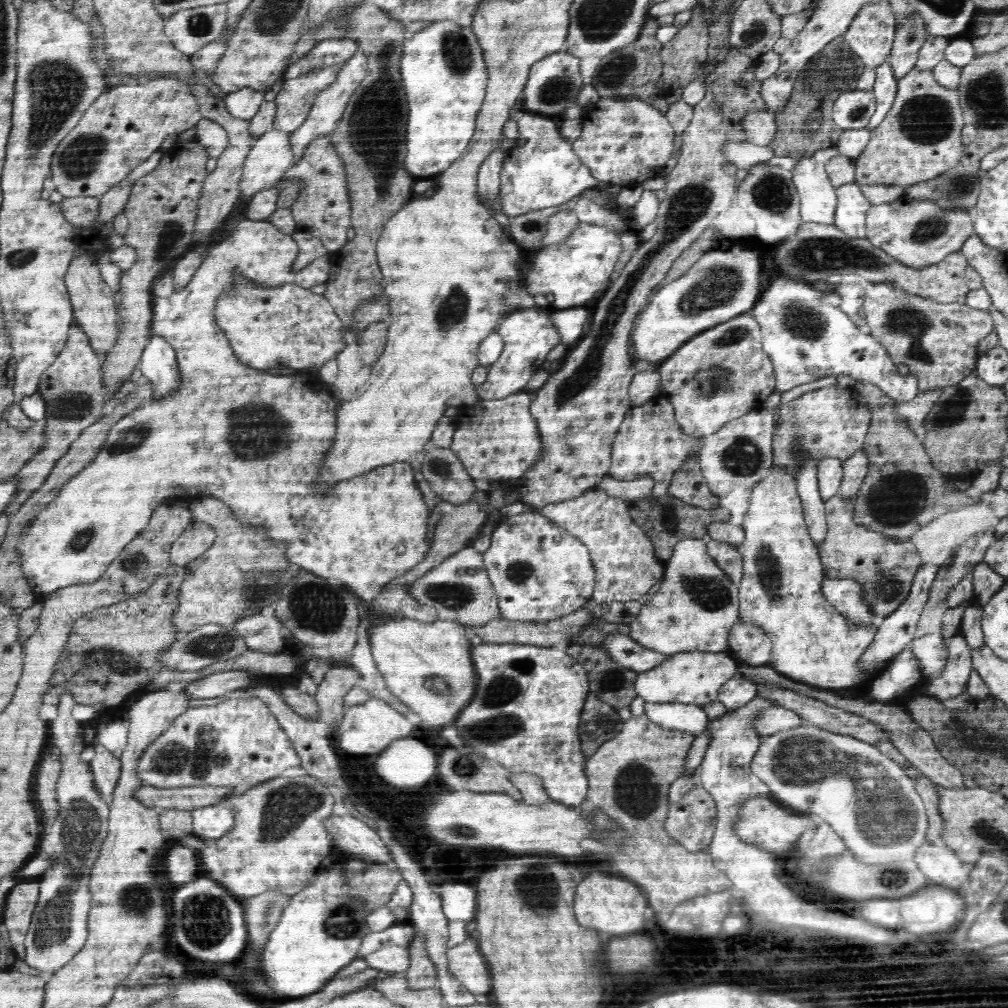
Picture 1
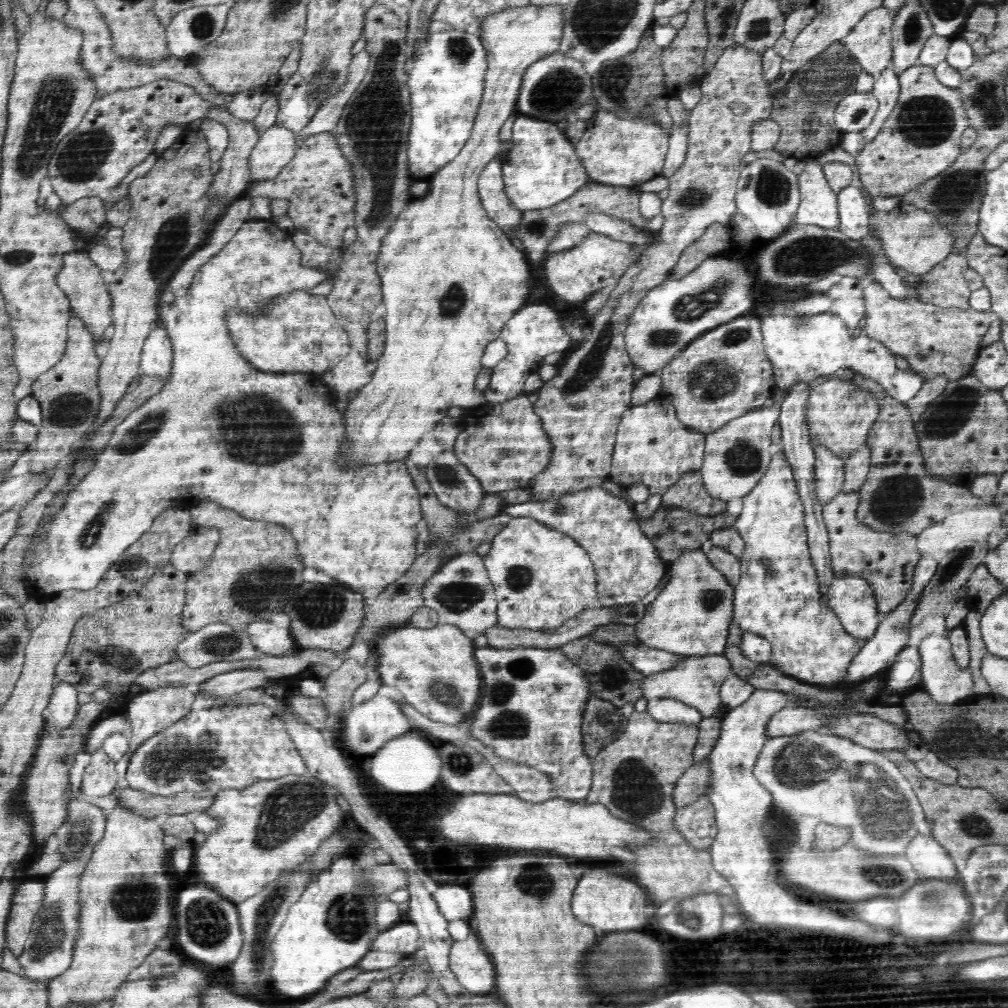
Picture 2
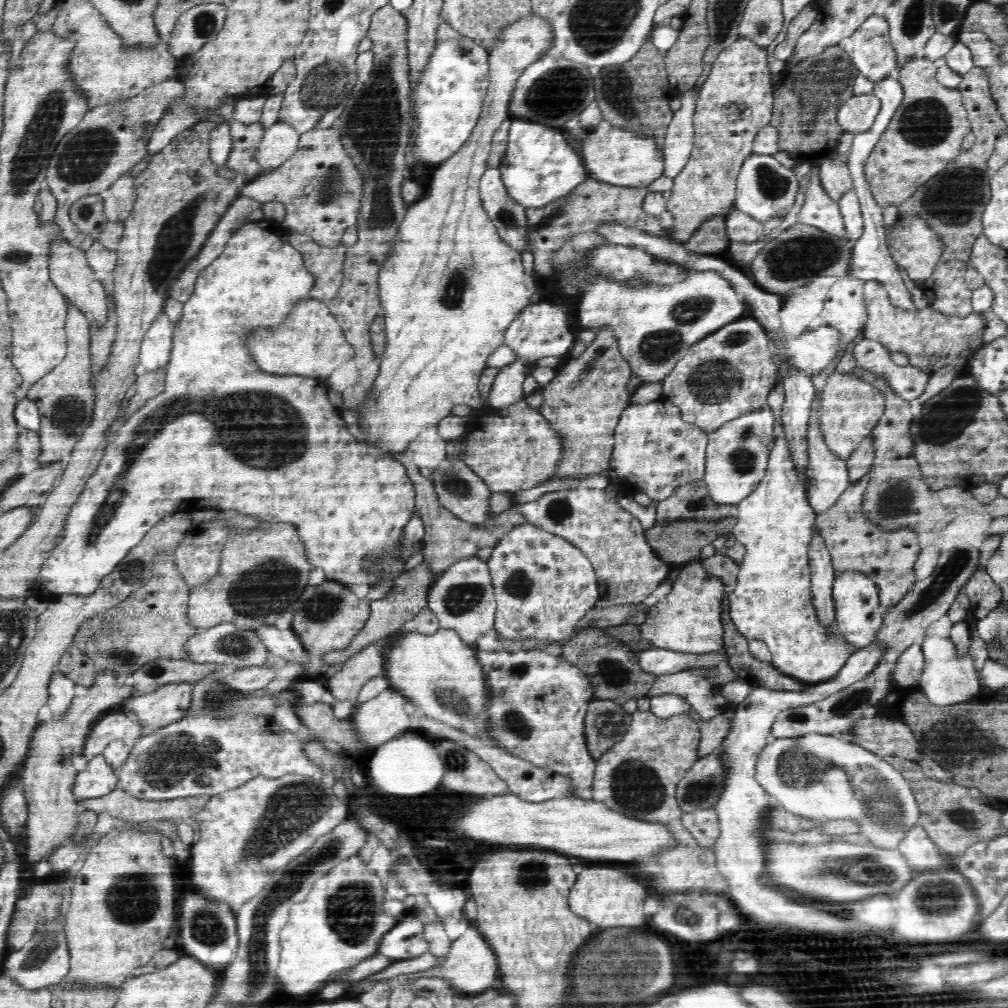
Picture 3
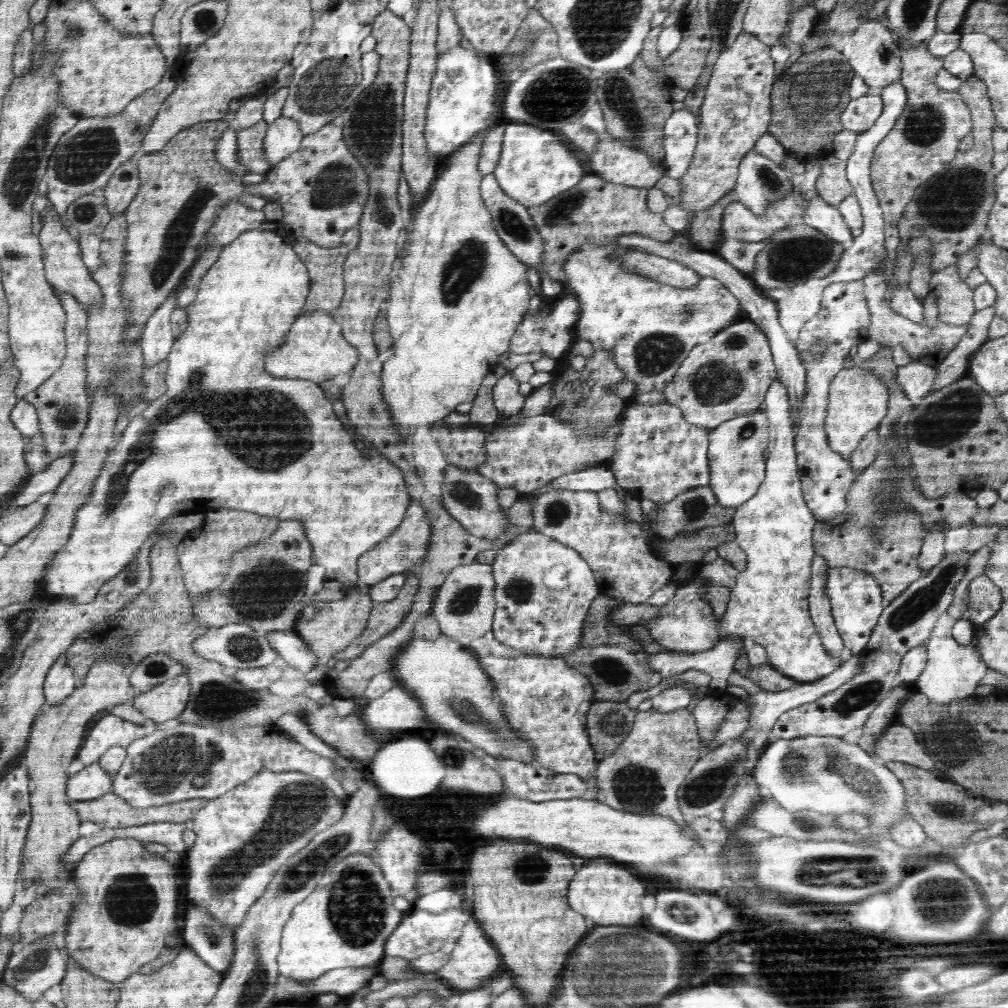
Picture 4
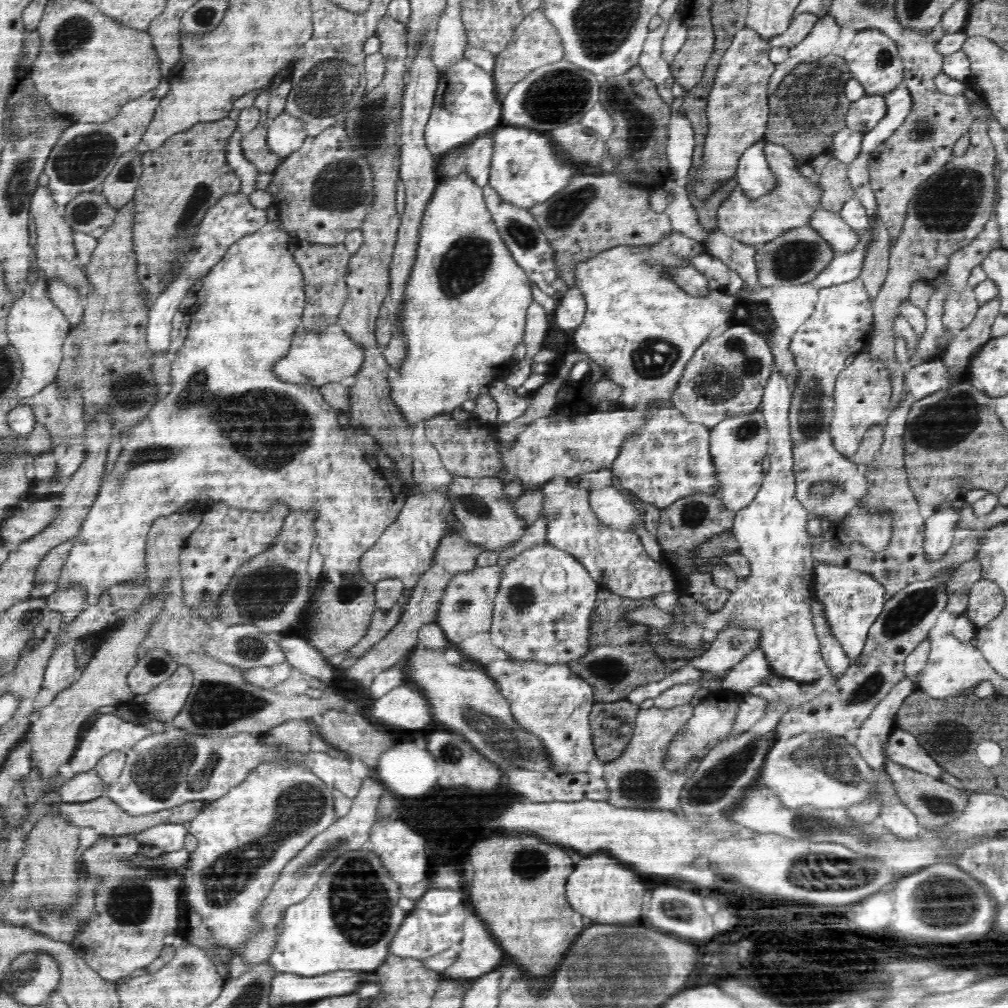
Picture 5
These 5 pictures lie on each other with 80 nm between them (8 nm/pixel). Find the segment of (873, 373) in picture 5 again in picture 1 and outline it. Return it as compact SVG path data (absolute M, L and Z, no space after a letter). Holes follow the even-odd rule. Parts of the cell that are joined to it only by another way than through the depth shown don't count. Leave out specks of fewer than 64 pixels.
M838 383L809 391L800 398L780 406L779 414L779 423L775 427L773 440L774 466L785 468L795 477L798 468L800 468L800 463L803 463L806 459L814 459L818 462L821 458L830 457L843 461L856 451L864 448L872 418L872 412L867 408L859 392L854 388L838 385Z

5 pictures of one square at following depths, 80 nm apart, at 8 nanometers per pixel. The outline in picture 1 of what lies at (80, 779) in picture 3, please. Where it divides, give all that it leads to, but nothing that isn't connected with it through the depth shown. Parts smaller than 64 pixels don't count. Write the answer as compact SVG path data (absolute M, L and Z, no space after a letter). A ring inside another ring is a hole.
M99 742L94 747L95 756L89 762L94 783L102 797L112 795L121 775L121 759L116 758Z

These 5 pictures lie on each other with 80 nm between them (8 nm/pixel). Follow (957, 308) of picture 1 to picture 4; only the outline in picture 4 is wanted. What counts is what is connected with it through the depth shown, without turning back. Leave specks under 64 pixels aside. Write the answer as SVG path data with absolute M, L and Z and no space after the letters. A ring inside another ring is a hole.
M882 269L869 272L863 278L864 292L868 308L870 309L870 326L868 326L869 335L868 338L878 342L878 344L886 344L889 348L894 346L902 346L908 355L911 356L913 362L920 364L926 364L933 368L938 368L946 355L950 354L958 342L962 340L962 337L966 334L968 324L962 324L962 326L956 326L955 324L946 324L941 320L936 320L936 326L934 328L928 328L928 325L924 322L918 324L912 322L909 318L894 312L891 309L888 302L884 300L885 292L887 291L886 273Z

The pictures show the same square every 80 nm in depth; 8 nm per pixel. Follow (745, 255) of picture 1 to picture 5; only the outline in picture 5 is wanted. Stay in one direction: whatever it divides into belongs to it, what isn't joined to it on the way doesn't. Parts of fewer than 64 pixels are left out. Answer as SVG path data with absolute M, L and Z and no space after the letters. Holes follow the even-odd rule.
M672 229L664 239L654 244L616 246L576 264L574 286L580 289L586 299L586 312L580 328L573 334L574 346L606 371L604 375L607 380L622 386L622 394L617 400L618 408L635 409L639 405L649 406L651 401L670 402L698 346L706 342L710 334L724 333L741 315L742 304L726 291L722 283L710 279L708 294L704 298L690 298L690 294L678 288L672 277L662 271L672 265L689 265L688 258L700 252L704 252L701 243Z

